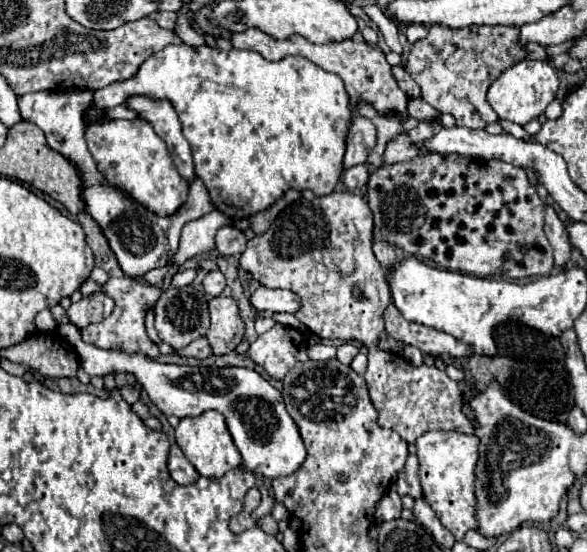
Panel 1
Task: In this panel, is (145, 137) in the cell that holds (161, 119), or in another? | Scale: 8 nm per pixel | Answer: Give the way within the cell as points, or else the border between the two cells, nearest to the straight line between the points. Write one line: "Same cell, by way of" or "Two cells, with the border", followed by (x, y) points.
Two cells, with the border (138, 118), (147, 121), (149, 125), (153, 126), (155, 133), (167, 144), (169, 153), (171, 153), (179, 173), (190, 182)

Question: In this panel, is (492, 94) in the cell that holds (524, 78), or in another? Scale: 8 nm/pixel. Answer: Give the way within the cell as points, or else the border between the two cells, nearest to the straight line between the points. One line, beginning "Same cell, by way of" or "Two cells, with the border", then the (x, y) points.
Same cell, by way of (509, 87)

